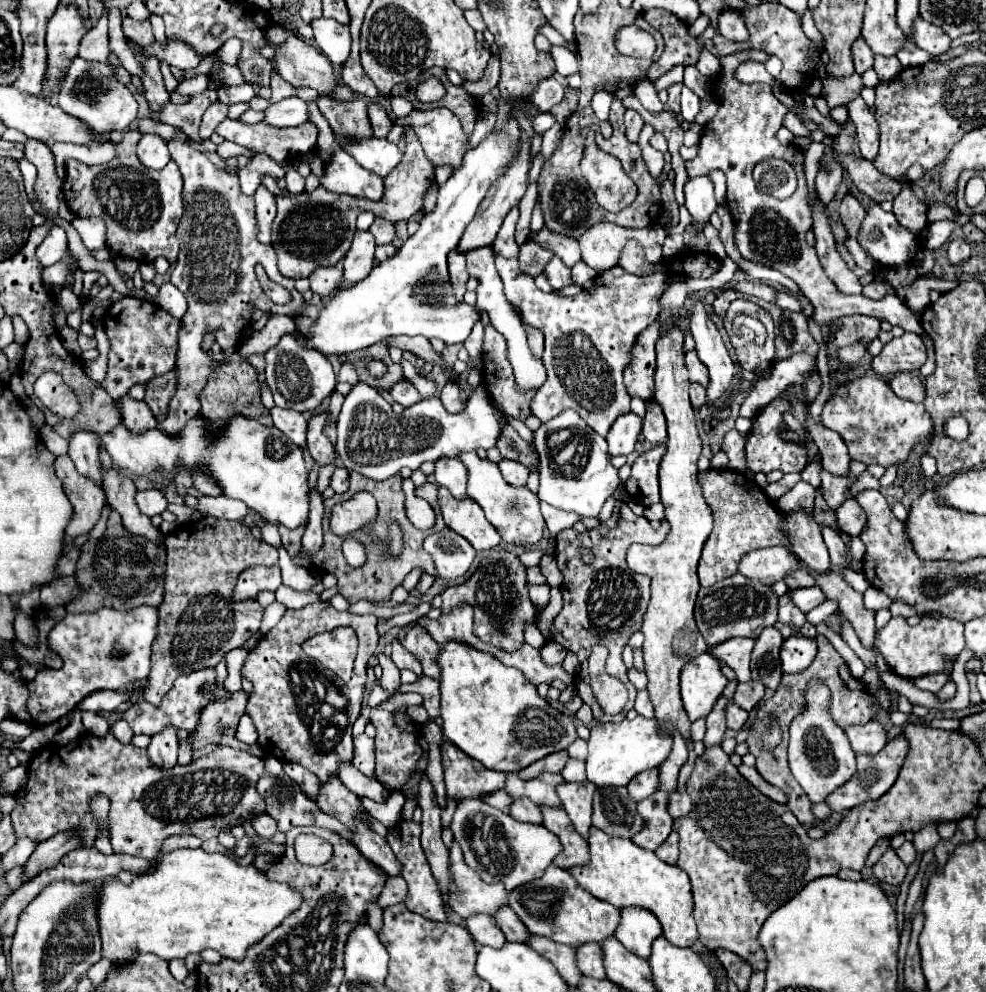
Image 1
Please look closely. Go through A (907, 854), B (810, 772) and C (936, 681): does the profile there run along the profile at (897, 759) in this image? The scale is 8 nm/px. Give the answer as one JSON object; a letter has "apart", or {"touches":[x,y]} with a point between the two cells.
{"A":"apart","B":{"touches":[846,782]},"C":"apart"}

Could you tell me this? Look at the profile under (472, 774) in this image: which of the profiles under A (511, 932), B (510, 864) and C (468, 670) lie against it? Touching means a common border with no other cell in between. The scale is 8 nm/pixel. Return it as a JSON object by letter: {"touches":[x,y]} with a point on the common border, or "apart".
{"A":"apart","B":{"touches":[467,797]},"C":{"touches":[474,758]}}

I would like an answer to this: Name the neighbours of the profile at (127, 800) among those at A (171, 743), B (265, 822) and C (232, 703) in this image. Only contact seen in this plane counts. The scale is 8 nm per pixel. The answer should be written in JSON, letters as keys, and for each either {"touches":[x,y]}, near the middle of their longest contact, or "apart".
{"A":{"touches":[154,764]},"B":{"touches":[256,814]},"C":{"touches":[226,745]}}

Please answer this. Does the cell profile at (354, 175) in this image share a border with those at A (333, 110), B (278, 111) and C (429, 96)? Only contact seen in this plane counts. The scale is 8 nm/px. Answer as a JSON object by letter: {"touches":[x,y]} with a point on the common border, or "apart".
{"A":{"touches":[327,121]},"B":{"touches":[308,110]},"C":"apart"}

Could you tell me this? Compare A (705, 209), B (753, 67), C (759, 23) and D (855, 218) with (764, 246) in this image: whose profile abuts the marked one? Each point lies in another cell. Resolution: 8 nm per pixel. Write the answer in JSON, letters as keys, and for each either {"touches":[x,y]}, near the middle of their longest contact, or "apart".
{"A":{"touches":[697,175]},"B":{"touches":[740,80]},"C":{"touches":[745,49]},"D":"apart"}

